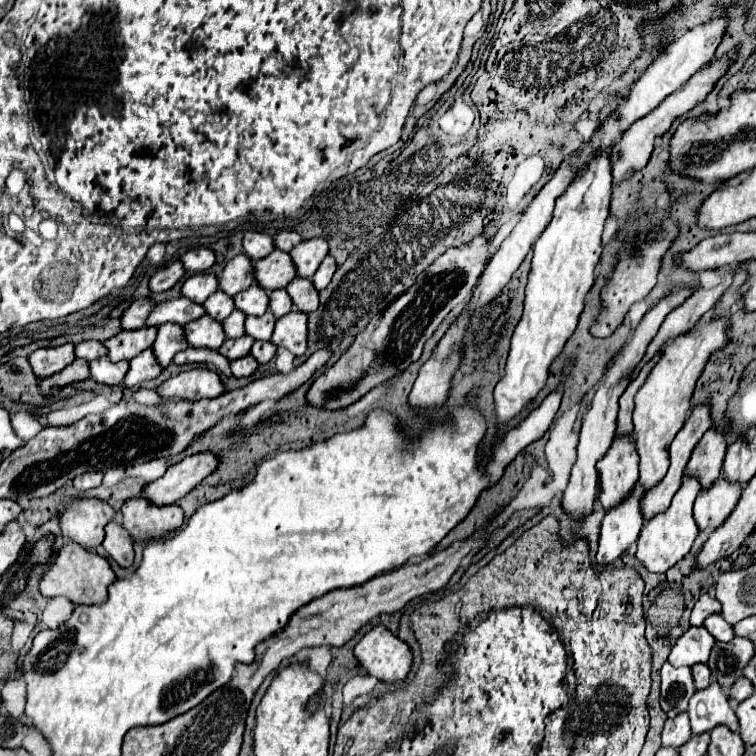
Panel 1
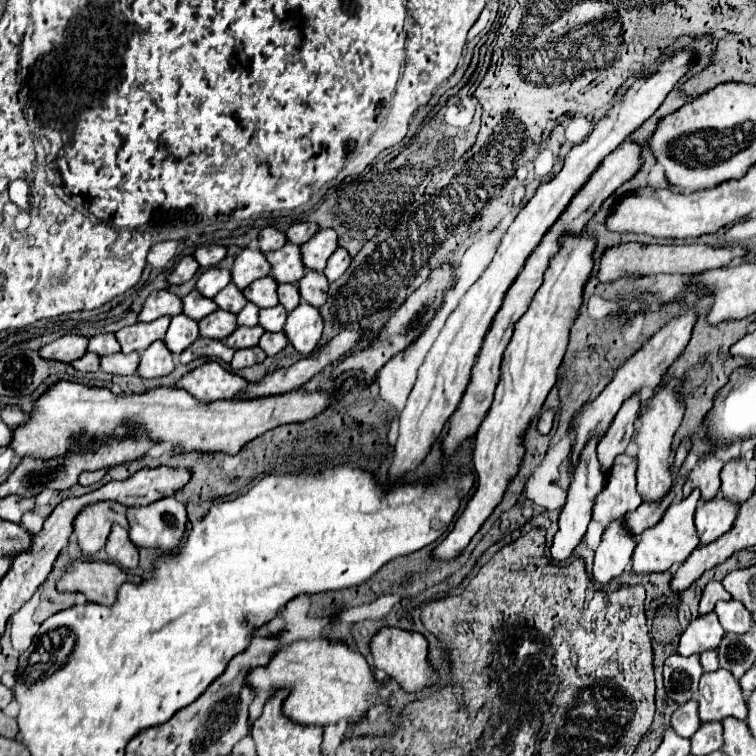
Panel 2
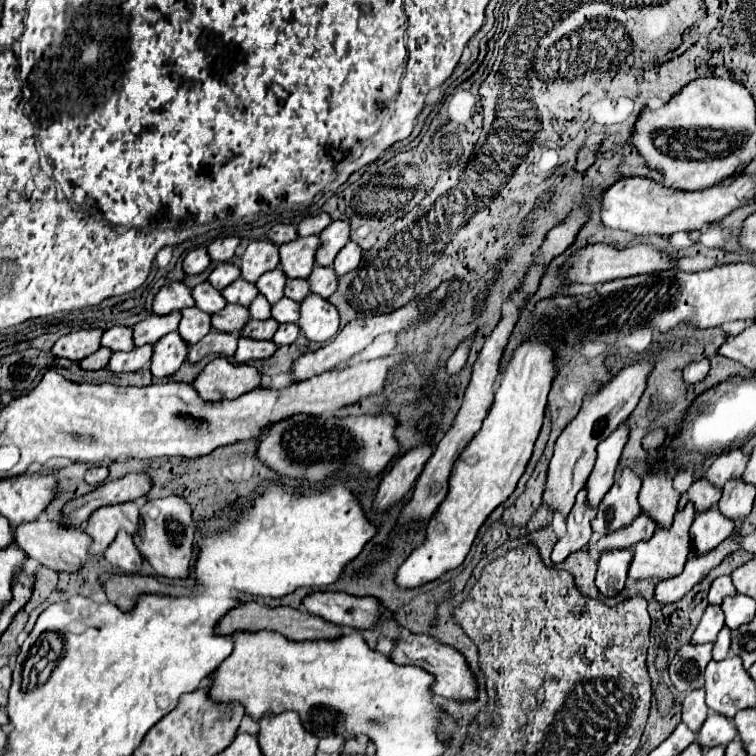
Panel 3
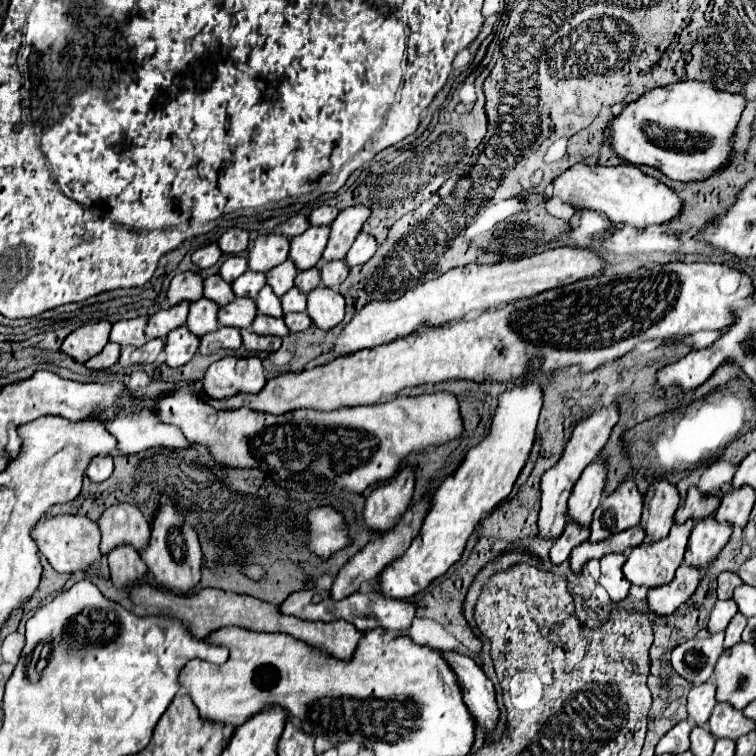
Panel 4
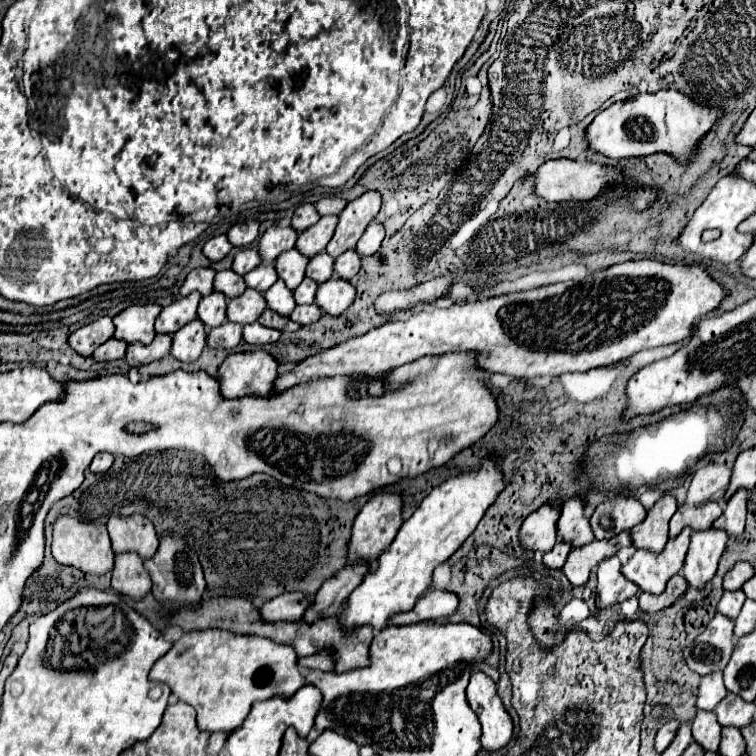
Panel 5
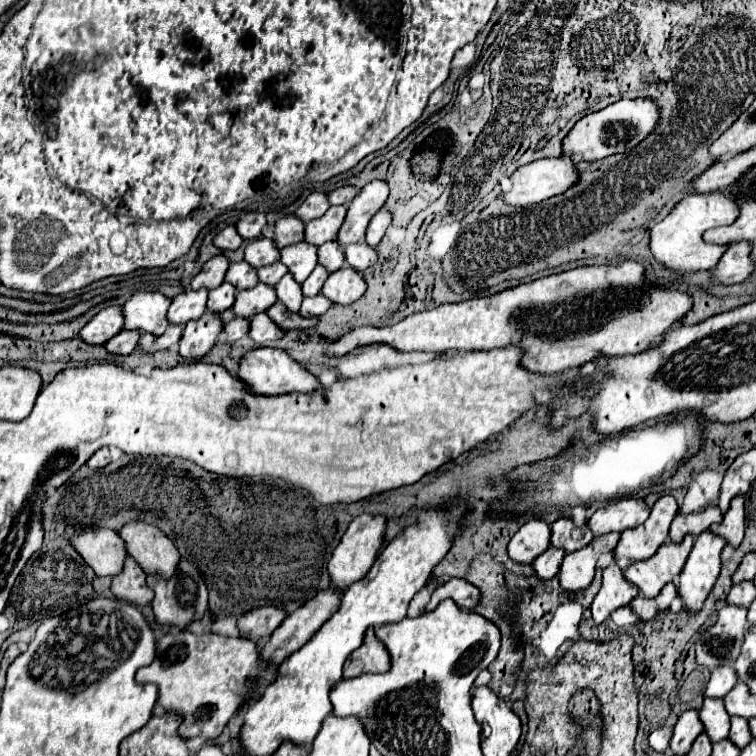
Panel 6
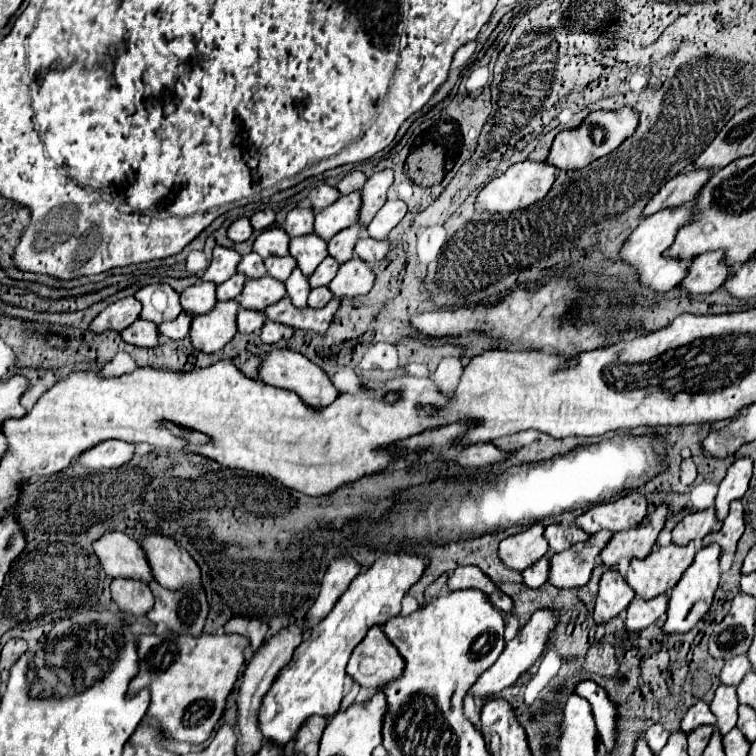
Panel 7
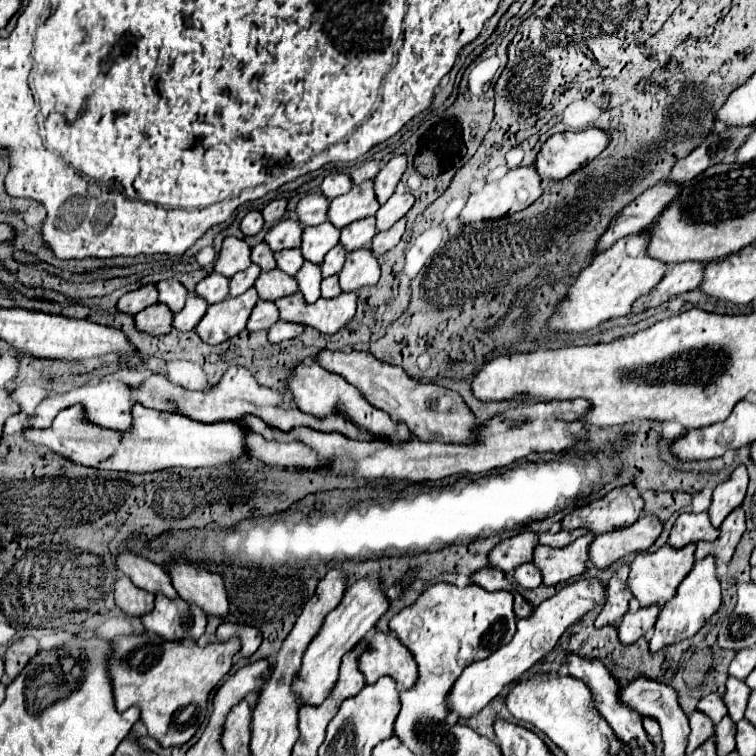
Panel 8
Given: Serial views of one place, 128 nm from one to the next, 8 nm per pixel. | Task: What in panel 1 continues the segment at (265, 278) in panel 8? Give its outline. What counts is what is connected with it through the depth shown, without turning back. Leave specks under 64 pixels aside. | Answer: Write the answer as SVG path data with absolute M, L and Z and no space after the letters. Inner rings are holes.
M204 314L198 320L192 320L184 330L186 330L188 344L194 346L194 348L212 348L212 350L218 350L222 346L222 342L226 340L222 322L214 320L208 314Z

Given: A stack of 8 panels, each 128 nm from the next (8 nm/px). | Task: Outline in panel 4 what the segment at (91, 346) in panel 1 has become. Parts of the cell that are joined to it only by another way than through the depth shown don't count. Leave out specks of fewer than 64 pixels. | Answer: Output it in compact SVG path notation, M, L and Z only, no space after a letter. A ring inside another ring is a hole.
M136 316L136 318L130 318L130 320L120 320L112 326L110 342L116 342L120 346L140 348L148 342L148 338L144 336L146 324L148 324L148 316Z

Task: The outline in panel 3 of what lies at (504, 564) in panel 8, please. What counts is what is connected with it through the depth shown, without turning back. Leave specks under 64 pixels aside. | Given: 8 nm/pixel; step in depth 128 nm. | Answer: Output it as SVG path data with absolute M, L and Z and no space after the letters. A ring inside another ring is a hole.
M640 362L624 368L616 378L612 378L598 394L586 396L578 416L564 428L554 446L554 456L550 460L546 484L544 484L544 504L554 512L560 512L562 518L568 516L576 494L584 488L584 480L590 476L596 462L596 446L606 440L636 408L638 398L644 392L646 376L652 370L652 362Z

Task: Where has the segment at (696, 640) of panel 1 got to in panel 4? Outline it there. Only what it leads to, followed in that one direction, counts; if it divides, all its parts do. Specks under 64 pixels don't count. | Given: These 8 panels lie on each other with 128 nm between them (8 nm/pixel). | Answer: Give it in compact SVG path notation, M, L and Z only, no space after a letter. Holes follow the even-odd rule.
M732 598L730 600L718 600L714 610L712 610L712 614L710 614L708 630L710 632L724 630L736 612L738 612L738 608L736 608L736 602Z

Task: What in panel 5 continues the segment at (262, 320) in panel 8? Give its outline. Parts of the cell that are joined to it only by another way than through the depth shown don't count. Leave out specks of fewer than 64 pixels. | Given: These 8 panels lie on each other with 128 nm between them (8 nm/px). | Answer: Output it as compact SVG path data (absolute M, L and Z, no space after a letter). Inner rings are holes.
M224 322L208 332L208 346L212 348L234 348L242 340L242 326L236 322Z

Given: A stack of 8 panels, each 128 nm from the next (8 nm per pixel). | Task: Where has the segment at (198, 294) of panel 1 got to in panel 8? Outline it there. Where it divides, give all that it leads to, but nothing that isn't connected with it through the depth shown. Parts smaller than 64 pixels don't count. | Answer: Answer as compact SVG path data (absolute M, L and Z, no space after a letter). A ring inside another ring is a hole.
M286 218L280 220L268 234L266 234L266 242L270 244L270 248L274 252L284 250L284 248L296 248L302 244L302 224L296 218Z

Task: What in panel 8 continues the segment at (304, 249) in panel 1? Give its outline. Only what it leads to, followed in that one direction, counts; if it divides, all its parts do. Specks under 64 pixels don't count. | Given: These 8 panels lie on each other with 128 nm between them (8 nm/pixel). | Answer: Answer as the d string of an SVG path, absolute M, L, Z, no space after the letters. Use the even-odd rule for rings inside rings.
M400 154L390 158L390 162L378 172L378 176L374 178L374 188L376 188L376 198L380 204L384 204L394 194L406 168L408 168L408 158L406 154Z

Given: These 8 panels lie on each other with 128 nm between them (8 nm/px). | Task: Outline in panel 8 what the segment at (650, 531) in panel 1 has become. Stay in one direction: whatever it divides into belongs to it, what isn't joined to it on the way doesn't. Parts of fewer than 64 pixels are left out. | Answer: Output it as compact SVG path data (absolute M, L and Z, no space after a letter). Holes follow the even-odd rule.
M666 544L656 552L638 554L632 560L628 588L630 588L632 596L640 602L640 606L654 606L654 604L660 604L662 600L666 604L672 600L672 596L676 596L676 588L680 586L680 582L688 576L688 572L694 566L694 550L696 550L696 544L688 544L680 550Z

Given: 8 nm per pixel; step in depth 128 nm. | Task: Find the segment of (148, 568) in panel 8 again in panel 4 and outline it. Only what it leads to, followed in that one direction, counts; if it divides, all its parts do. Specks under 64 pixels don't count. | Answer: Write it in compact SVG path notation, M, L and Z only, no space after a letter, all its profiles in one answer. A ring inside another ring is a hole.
M60 514L52 516L48 520L42 520L42 524L36 524L34 528L34 538L38 542L38 550L48 558L52 568L56 572L68 572L74 574L78 570L94 570L100 568L102 562L102 552L100 552L100 528L96 522L92 522L86 516L70 516L70 514Z

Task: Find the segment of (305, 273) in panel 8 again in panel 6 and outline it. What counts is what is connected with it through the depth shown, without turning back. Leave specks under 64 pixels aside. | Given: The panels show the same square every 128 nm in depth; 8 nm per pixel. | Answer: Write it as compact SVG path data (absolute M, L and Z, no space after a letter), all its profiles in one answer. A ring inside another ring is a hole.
M286 274L280 284L276 284L276 294L278 294L278 300L292 312L298 312L300 310L300 304L302 304L302 286L294 280L292 274Z

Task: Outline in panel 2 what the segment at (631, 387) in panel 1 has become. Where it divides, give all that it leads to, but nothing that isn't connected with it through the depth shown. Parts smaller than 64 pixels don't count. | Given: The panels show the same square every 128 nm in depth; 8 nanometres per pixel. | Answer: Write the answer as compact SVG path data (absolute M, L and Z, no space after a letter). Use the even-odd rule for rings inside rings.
M632 396L624 402L624 406L620 408L620 412L616 414L612 426L608 428L606 436L600 440L598 444L598 460L600 460L600 468L604 474L610 472L614 458L620 456L634 432L634 422L640 414L640 396Z

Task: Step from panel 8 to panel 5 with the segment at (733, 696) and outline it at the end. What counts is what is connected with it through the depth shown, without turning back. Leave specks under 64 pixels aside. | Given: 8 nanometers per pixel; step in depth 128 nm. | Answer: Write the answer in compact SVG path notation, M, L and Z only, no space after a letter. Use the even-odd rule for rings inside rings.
M698 710L696 718L692 720L692 734L694 734L694 740L704 750L718 750L720 732L722 732L722 726L716 720L716 714L708 710Z

